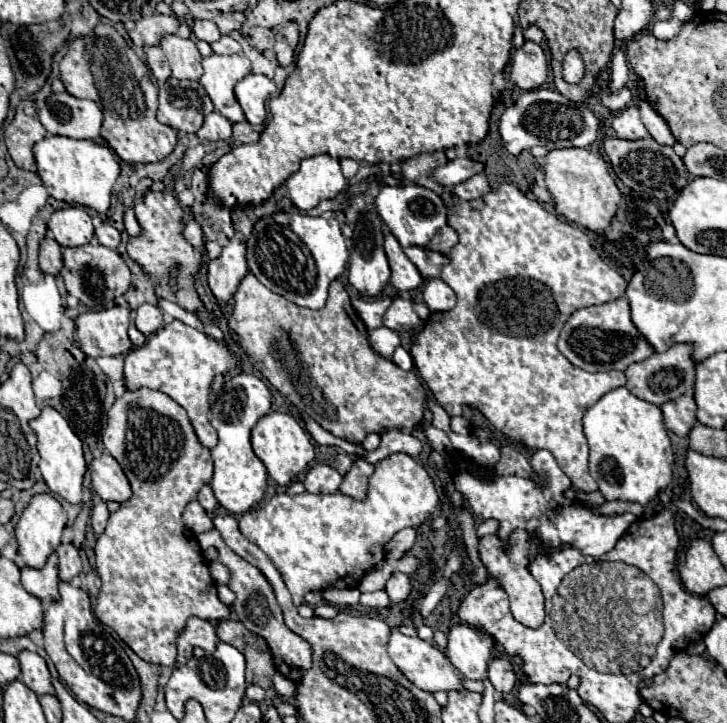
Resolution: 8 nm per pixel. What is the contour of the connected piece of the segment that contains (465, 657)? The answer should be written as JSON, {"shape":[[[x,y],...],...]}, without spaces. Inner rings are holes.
{"shape":[[[456,625],[448,633],[446,655],[466,679],[482,681],[486,677],[486,663],[492,647],[494,641],[488,635],[482,635],[470,625]]]}

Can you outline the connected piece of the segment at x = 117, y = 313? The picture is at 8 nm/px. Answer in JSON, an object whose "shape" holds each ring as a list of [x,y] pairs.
{"shape":[[[120,305],[104,311],[80,313],[74,321],[80,349],[90,357],[126,355],[126,351],[132,349],[126,333],[130,325],[128,315],[130,311]]]}

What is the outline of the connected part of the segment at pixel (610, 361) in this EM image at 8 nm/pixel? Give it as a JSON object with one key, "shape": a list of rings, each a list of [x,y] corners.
{"shape":[[[624,297],[594,305],[576,311],[566,321],[564,329],[560,331],[558,339],[558,351],[576,367],[596,373],[596,371],[624,371],[632,363],[640,363],[646,357],[650,357],[654,351],[650,351],[650,345],[638,331],[634,331],[634,323],[630,323],[630,305]]]}

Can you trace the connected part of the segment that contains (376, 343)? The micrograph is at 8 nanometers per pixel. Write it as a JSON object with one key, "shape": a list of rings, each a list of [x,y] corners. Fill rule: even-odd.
{"shape":[[[378,327],[378,329],[370,331],[368,341],[370,341],[372,349],[385,358],[393,355],[396,348],[401,344],[399,334],[396,331],[390,331],[388,327]]]}

